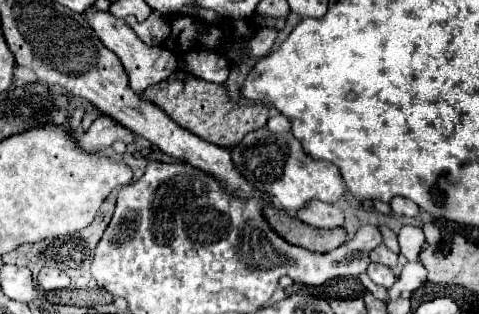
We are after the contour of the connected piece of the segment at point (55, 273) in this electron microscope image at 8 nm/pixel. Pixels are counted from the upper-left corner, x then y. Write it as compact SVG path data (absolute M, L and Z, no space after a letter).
M41 268L39 276L37 276L37 284L45 292L57 290L57 288L67 288L69 286L69 276L63 270L57 270L57 268Z

